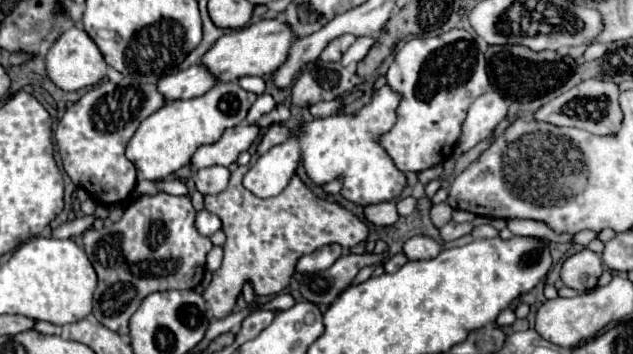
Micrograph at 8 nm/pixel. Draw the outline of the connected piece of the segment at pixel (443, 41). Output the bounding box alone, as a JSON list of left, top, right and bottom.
[379,30,489,170]

